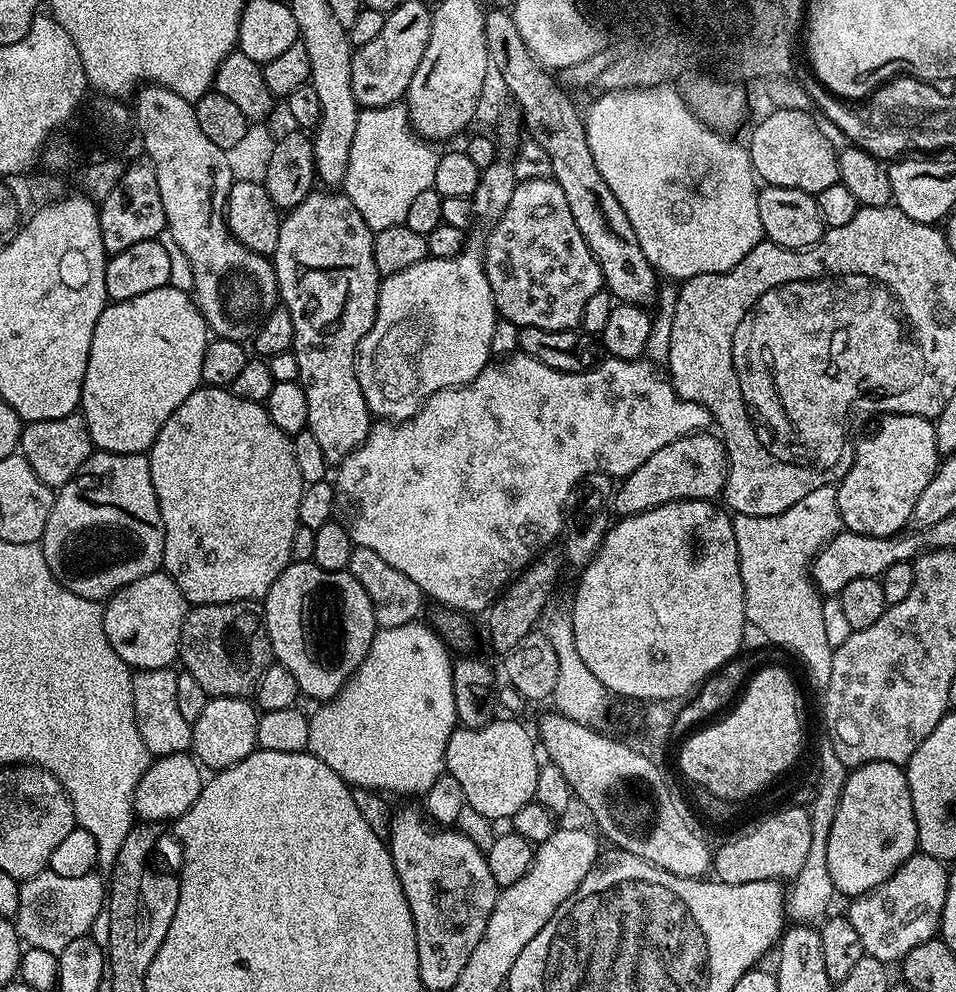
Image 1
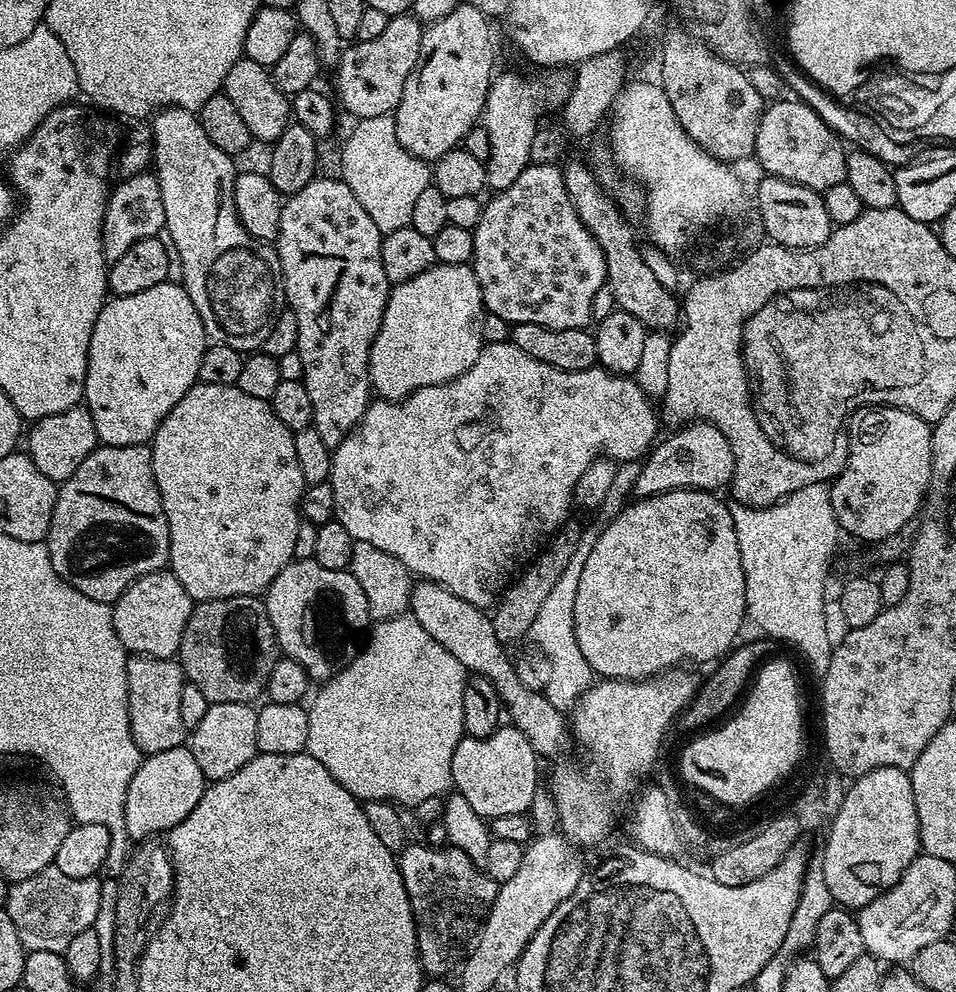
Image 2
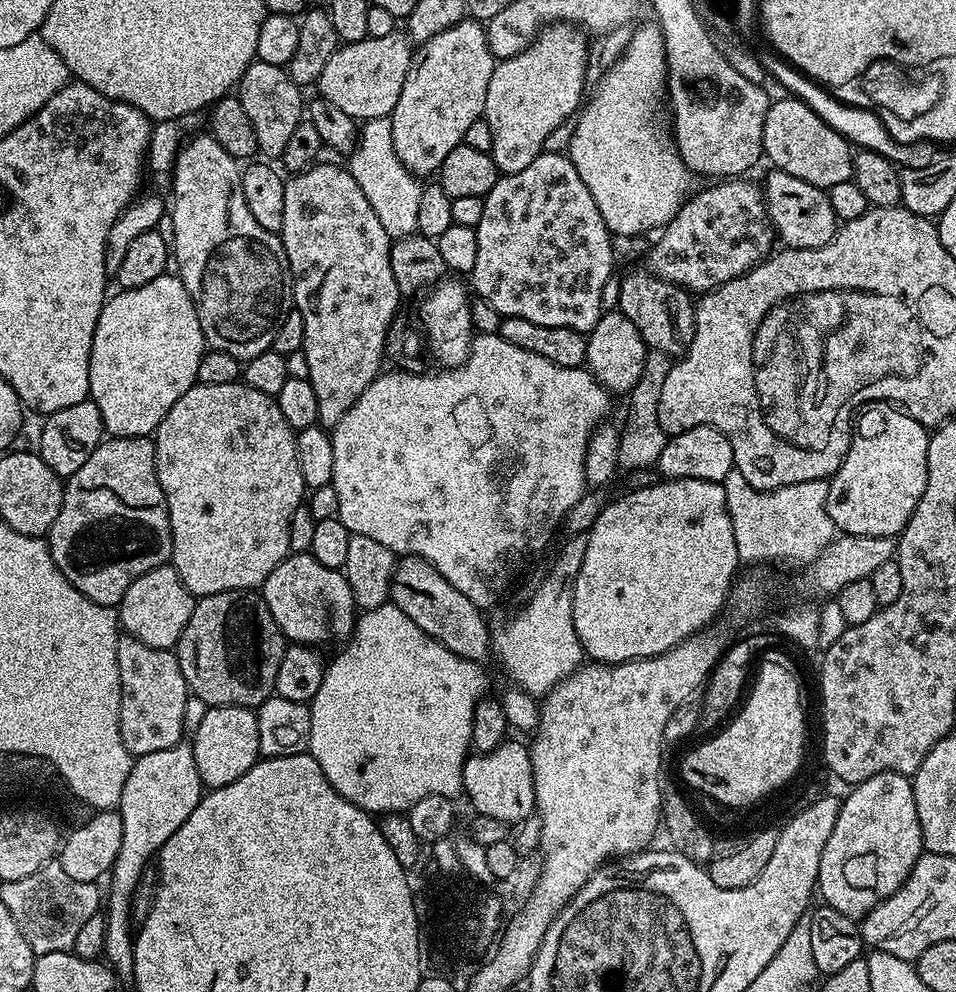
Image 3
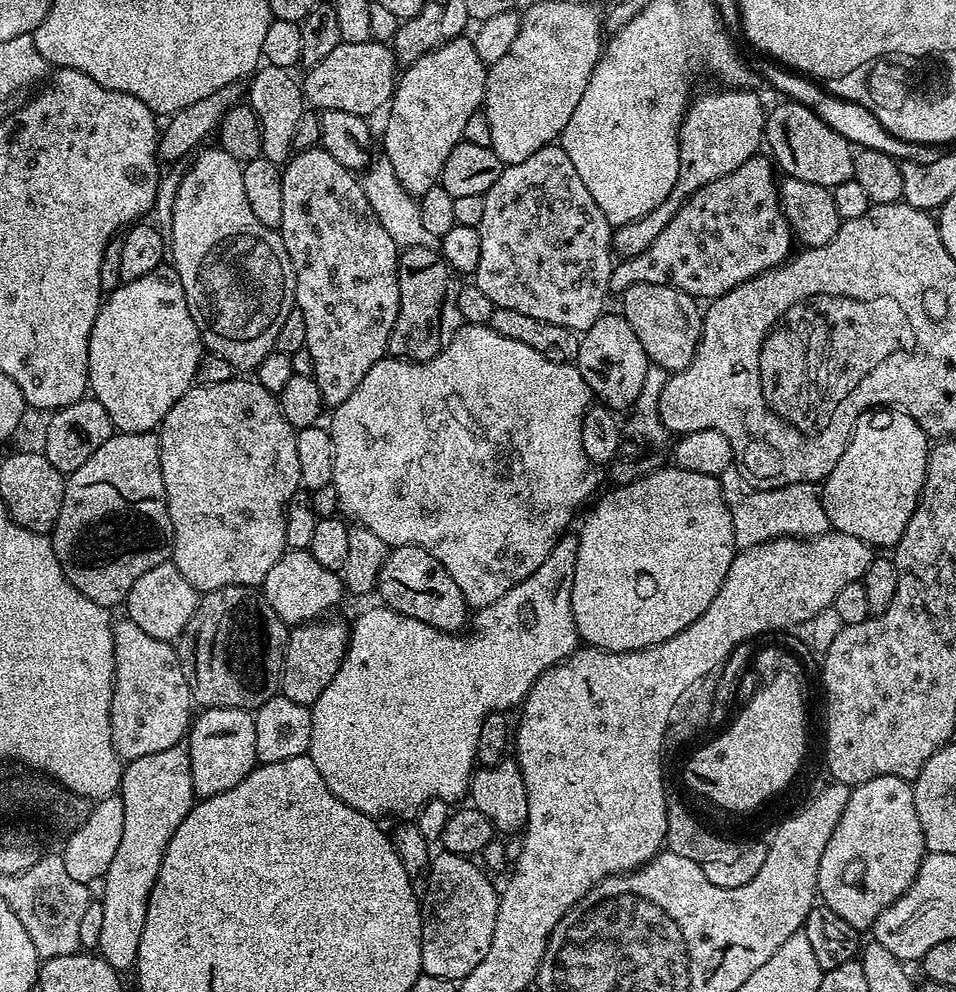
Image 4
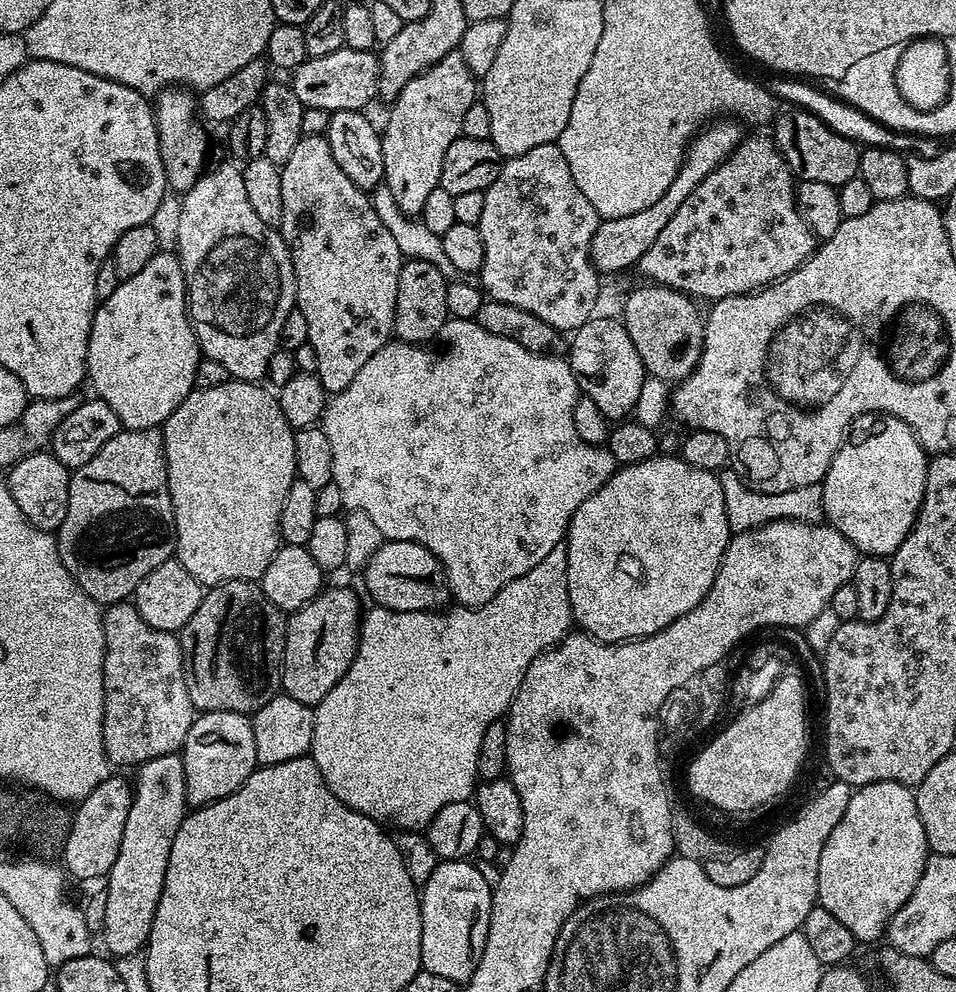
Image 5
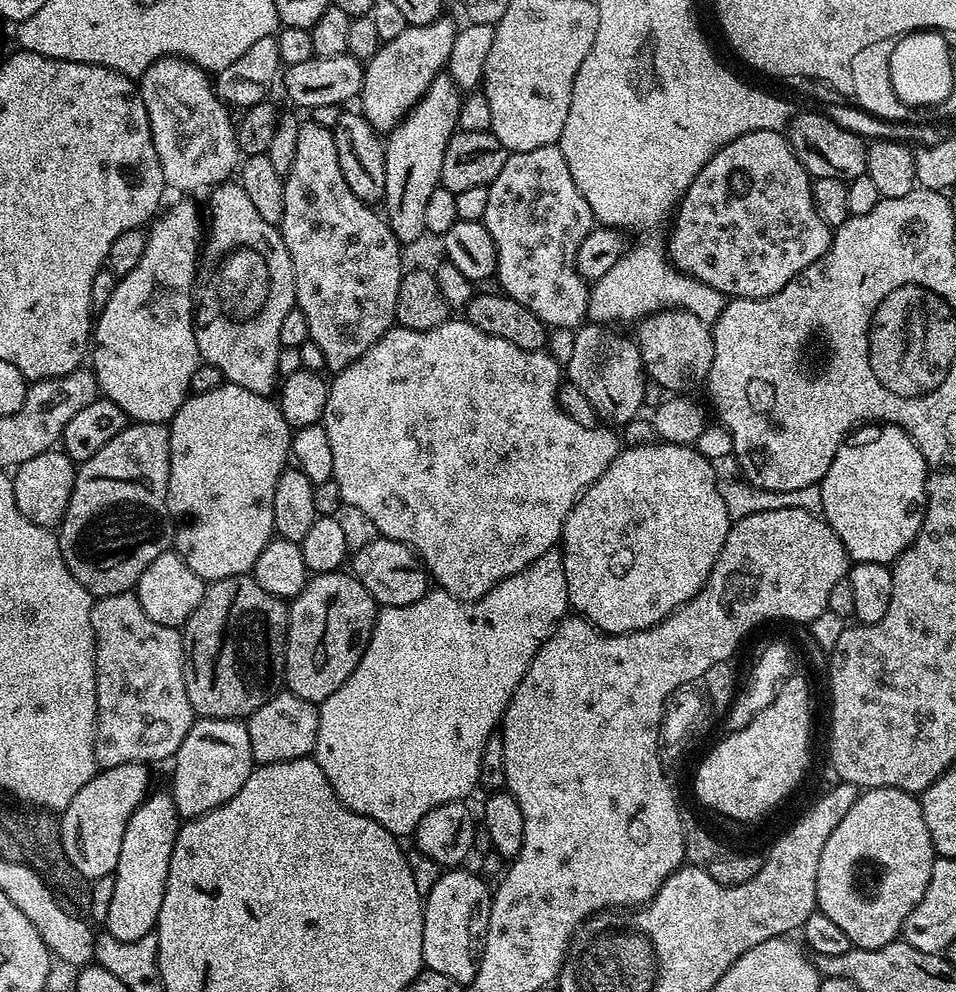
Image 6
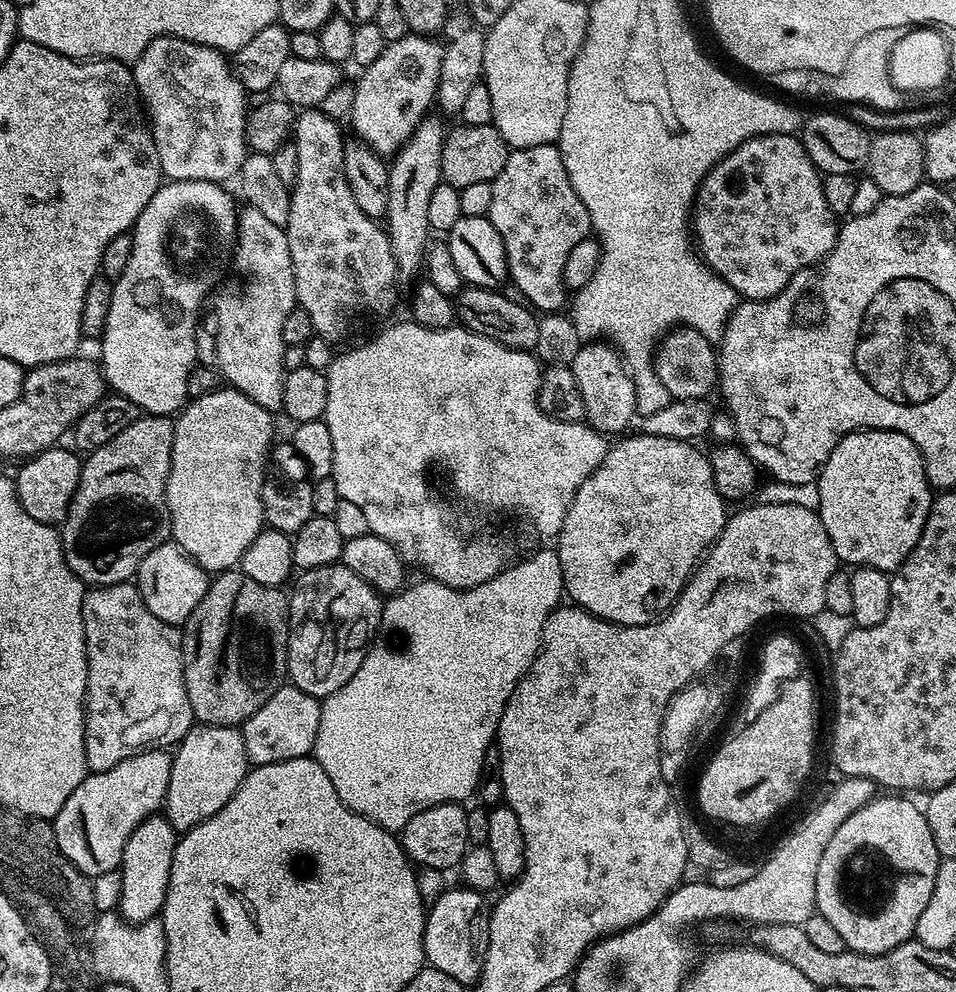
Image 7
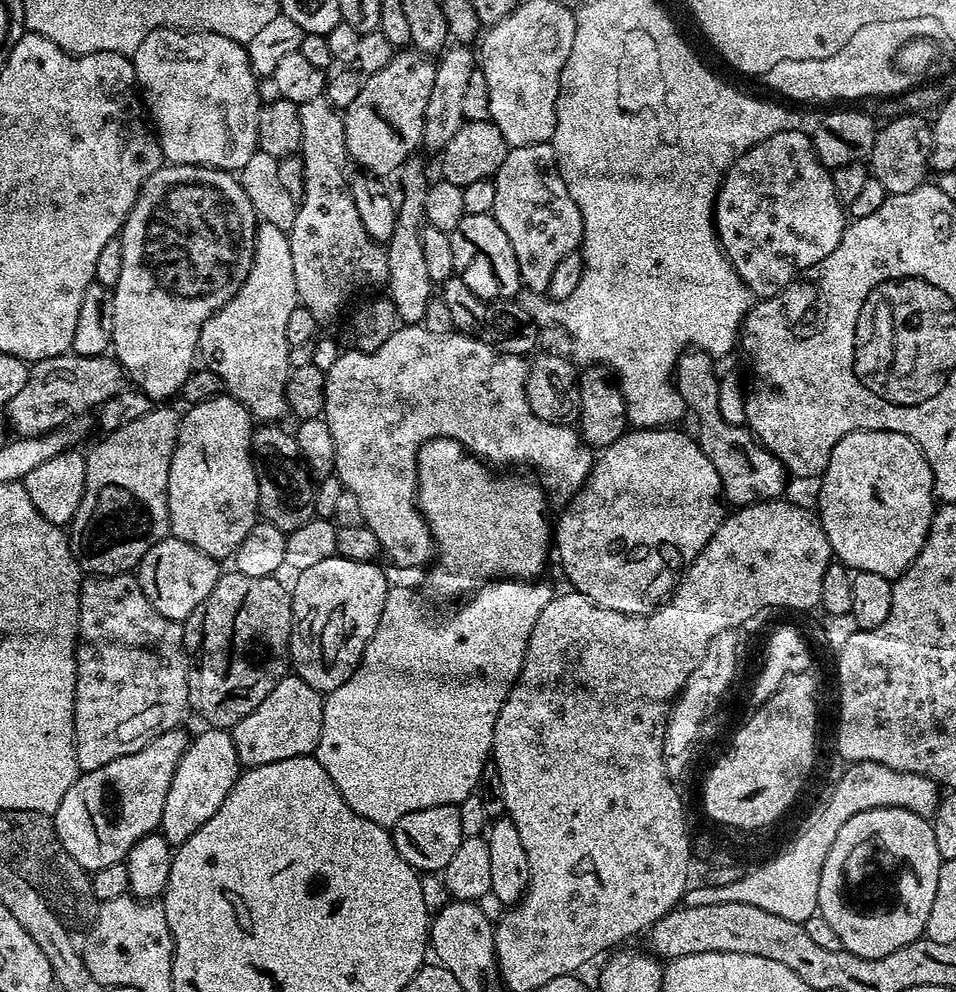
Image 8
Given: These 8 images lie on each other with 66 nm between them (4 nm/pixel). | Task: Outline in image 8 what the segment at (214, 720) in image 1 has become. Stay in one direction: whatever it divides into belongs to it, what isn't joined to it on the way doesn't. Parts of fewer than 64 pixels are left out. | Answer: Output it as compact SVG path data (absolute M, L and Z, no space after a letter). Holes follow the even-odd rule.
M211 726L205 727L203 730L205 732L191 737L188 748L182 754L182 758L174 770L170 790L166 793L166 806L162 806L162 818L158 832L171 846L184 844L186 838L190 838L190 834L194 834L194 830L198 830L207 820L214 818L214 810L218 810L218 806L222 806L222 802L226 802L226 794L230 794L234 782L242 771L238 750L232 741L231 731Z

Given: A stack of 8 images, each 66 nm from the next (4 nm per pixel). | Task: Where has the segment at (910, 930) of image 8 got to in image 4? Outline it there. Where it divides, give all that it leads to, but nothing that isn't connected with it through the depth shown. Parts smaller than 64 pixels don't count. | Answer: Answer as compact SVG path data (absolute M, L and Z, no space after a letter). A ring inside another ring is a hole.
M897 776L870 778L870 782L852 788L850 802L846 802L846 810L842 810L842 818L838 818L838 826L834 826L826 850L822 850L816 891L822 903L834 910L834 914L839 914L858 930L868 930L878 914L882 914L886 906L893 904L912 885L925 855L922 826L918 826L918 814L914 810L912 784Z

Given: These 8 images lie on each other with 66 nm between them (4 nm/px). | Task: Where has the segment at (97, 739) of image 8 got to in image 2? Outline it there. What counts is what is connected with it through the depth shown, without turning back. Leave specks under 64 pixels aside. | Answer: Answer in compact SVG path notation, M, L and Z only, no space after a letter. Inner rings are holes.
M129 655L126 666L128 683L129 732L141 753L168 751L183 745L186 729L182 726L181 699L186 683L179 659Z

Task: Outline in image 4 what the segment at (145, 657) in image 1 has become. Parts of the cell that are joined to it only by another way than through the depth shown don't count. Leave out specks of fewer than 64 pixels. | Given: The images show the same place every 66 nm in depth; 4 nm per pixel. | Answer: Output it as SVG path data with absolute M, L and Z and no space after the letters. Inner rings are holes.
M159 564L154 566L154 570L146 570L146 574L142 574L142 578L138 578L134 586L130 586L126 616L144 633L159 640L175 642L179 640L182 630L186 630L186 622L190 622L200 597L201 593L194 586L190 586L186 578L182 578L182 570L178 570L176 564Z

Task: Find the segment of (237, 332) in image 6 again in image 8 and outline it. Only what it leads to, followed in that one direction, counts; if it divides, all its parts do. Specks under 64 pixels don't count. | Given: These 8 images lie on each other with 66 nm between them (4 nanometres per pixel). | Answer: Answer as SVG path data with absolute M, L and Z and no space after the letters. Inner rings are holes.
M261 223L256 230L254 258L246 282L202 326L199 359L203 367L222 378L224 391L260 422L280 422L289 415L286 402L288 350L286 322L298 307L294 282L294 258L290 258L287 231Z

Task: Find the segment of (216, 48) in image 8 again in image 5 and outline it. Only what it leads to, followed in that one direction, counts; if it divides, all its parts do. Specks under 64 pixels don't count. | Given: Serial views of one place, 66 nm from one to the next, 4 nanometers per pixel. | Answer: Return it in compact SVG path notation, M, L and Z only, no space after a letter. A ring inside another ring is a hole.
M166 88L155 101L156 129L159 132L159 153L162 154L163 169L166 170L167 182L171 191L178 194L188 192L194 182L205 171L208 140L203 128L198 124L198 102L191 91L184 88Z

